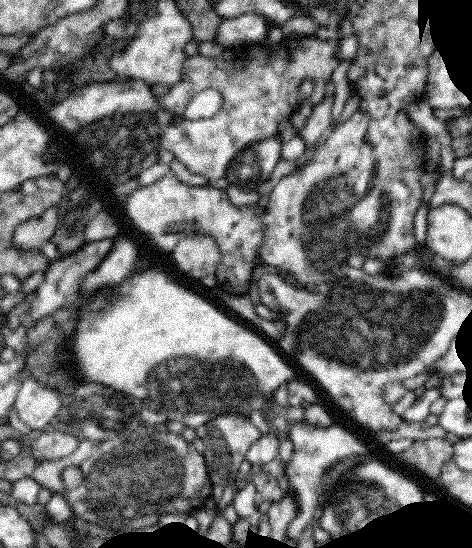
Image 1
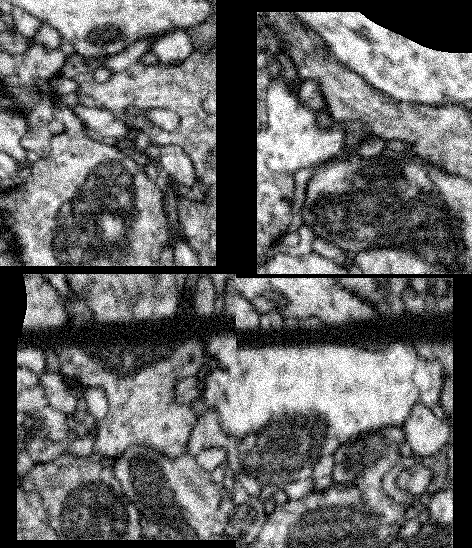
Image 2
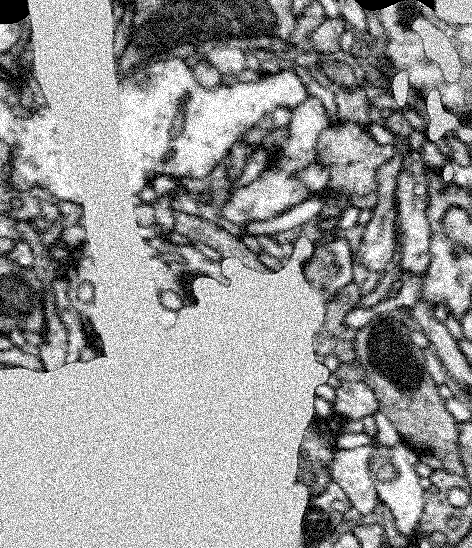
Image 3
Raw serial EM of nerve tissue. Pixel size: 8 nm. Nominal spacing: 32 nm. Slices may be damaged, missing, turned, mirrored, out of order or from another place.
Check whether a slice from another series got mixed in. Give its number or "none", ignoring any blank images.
3

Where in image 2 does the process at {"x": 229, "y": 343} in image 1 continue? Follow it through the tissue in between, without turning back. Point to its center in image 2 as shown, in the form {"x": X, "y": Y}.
{"x": 276, "y": 382}

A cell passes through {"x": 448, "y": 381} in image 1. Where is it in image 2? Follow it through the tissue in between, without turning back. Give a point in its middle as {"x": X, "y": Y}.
{"x": 33, "y": 398}

